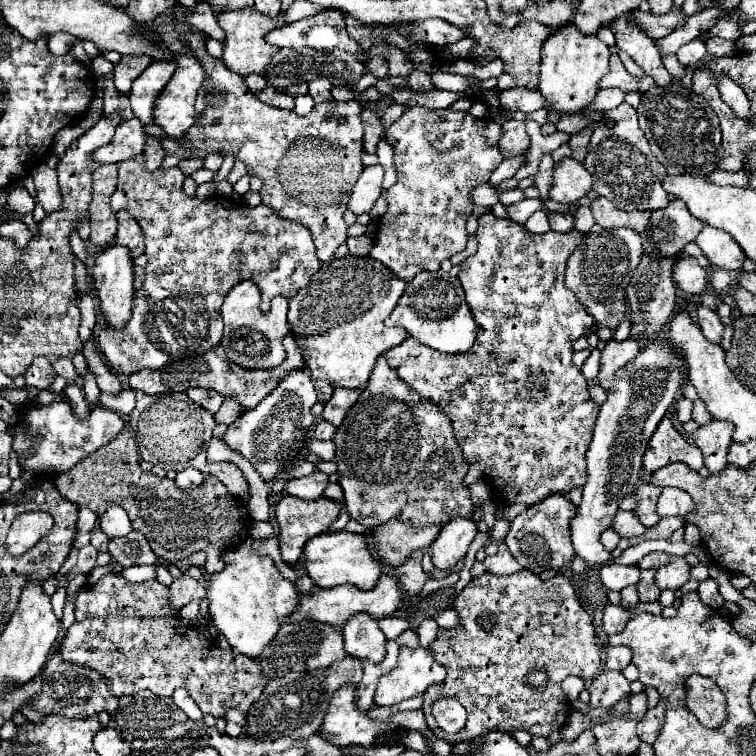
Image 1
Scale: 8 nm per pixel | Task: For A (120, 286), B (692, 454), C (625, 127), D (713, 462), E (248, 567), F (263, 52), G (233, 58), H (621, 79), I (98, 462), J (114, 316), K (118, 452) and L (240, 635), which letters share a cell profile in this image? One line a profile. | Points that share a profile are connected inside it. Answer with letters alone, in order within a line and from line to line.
A J
B
C
D
E L
F G
H
I K

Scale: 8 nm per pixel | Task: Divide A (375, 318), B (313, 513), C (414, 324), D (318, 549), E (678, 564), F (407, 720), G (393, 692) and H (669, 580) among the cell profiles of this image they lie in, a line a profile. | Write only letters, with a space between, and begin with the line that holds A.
A
B
C
D
E H
F
G

